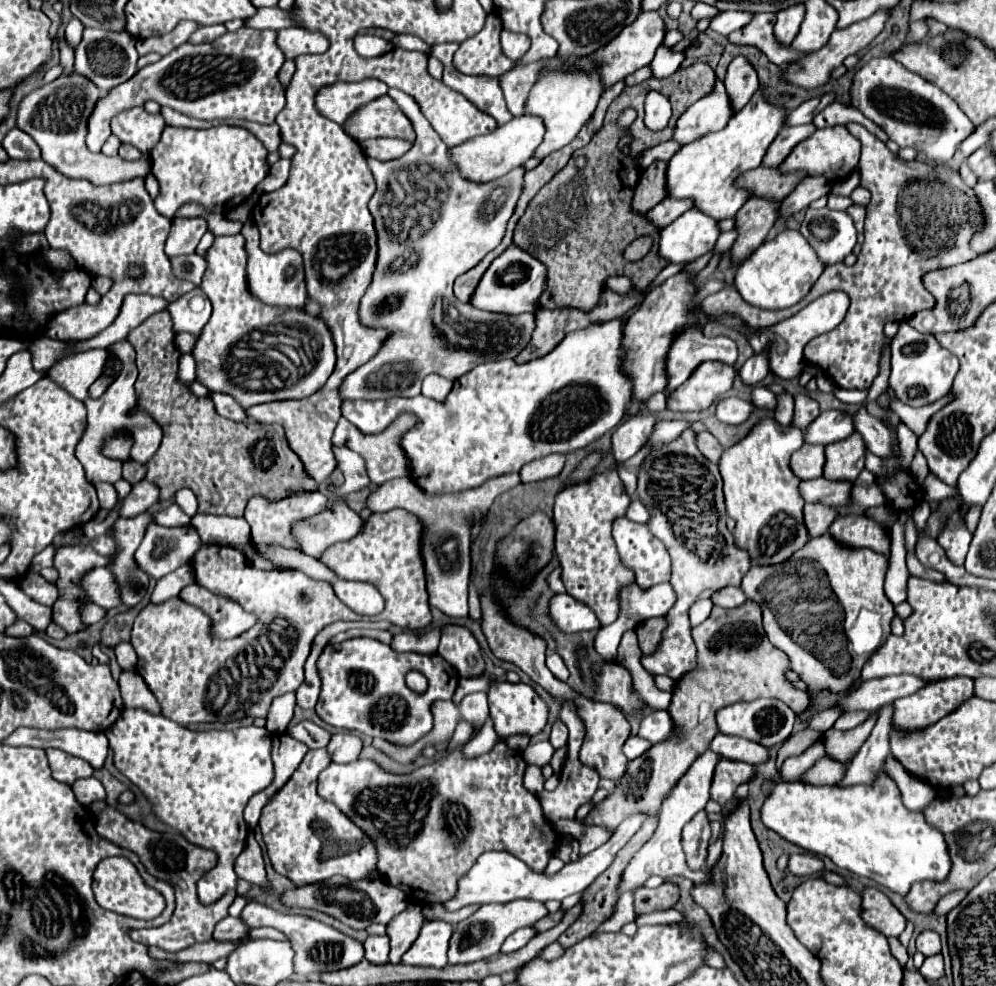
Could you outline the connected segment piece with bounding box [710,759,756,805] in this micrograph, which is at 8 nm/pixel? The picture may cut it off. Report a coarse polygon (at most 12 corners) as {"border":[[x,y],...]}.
{"border":[[742,761],[716,765],[710,795],[724,805],[756,771]]}

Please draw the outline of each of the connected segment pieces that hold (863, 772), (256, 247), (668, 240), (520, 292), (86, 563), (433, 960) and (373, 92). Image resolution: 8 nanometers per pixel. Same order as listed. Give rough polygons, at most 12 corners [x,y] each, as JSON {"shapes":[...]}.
{"shapes":[[[894,705],[878,709],[870,737],[840,787],[870,783],[890,755]],[[253,221],[242,227],[248,285],[268,305],[304,307],[296,249],[264,253]],[[692,207],[660,231],[660,255],[696,261],[716,245],[718,219]],[[510,245],[484,273],[472,303],[536,311],[546,265]],[[92,545],[58,551],[58,601],[54,621],[66,633],[86,629],[80,607],[90,603],[82,579],[94,567],[108,567]],[[426,921],[402,963],[446,967],[454,927]],[[382,81],[334,83],[316,97],[340,127],[362,105],[388,93]]]}

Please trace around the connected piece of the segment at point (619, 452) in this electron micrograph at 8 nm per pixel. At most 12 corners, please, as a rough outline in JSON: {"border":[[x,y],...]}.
{"border":[[636,415],[612,435],[612,457],[626,461],[648,443],[660,419]]}

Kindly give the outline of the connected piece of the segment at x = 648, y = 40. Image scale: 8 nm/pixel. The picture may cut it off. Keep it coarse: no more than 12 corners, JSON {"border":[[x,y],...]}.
{"border":[[640,13],[592,53],[604,87],[650,65],[666,25]]}

